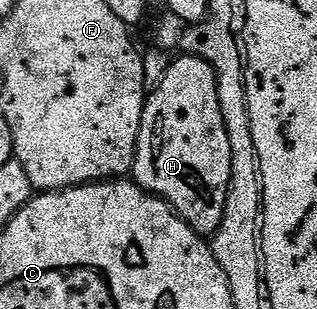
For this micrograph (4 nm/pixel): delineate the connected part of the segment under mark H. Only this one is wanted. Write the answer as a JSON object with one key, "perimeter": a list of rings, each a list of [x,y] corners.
{"perimeter":[[[196,56],[172,59],[143,105],[134,183],[175,209],[204,238],[218,232],[231,189],[231,151],[213,66]]]}

